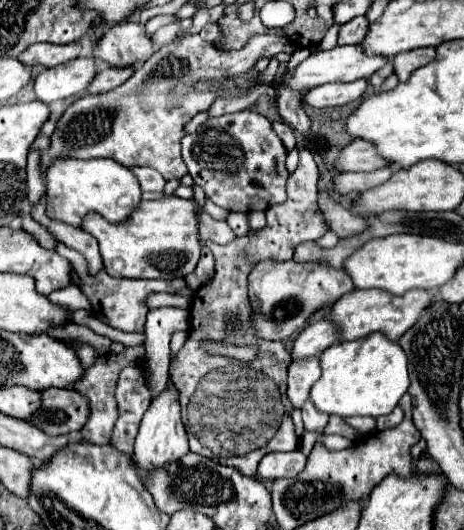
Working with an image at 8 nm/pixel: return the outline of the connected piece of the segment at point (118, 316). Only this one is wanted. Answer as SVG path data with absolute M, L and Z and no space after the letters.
M59 243L57 245L57 253L61 257L65 257L73 269L79 273L81 277L81 291L87 295L87 299L93 305L93 315L97 319L101 319L105 325L113 327L113 329L121 329L121 331L143 331L145 329L145 313L149 311L149 307L145 305L147 295L151 293L177 293L179 289L186 287L185 279L177 277L169 280L165 279L113 279L109 277L105 271L99 271L95 277L91 277L87 273L87 267L83 265L83 257L79 257L79 253L75 253L73 249L67 249L67 245Z

